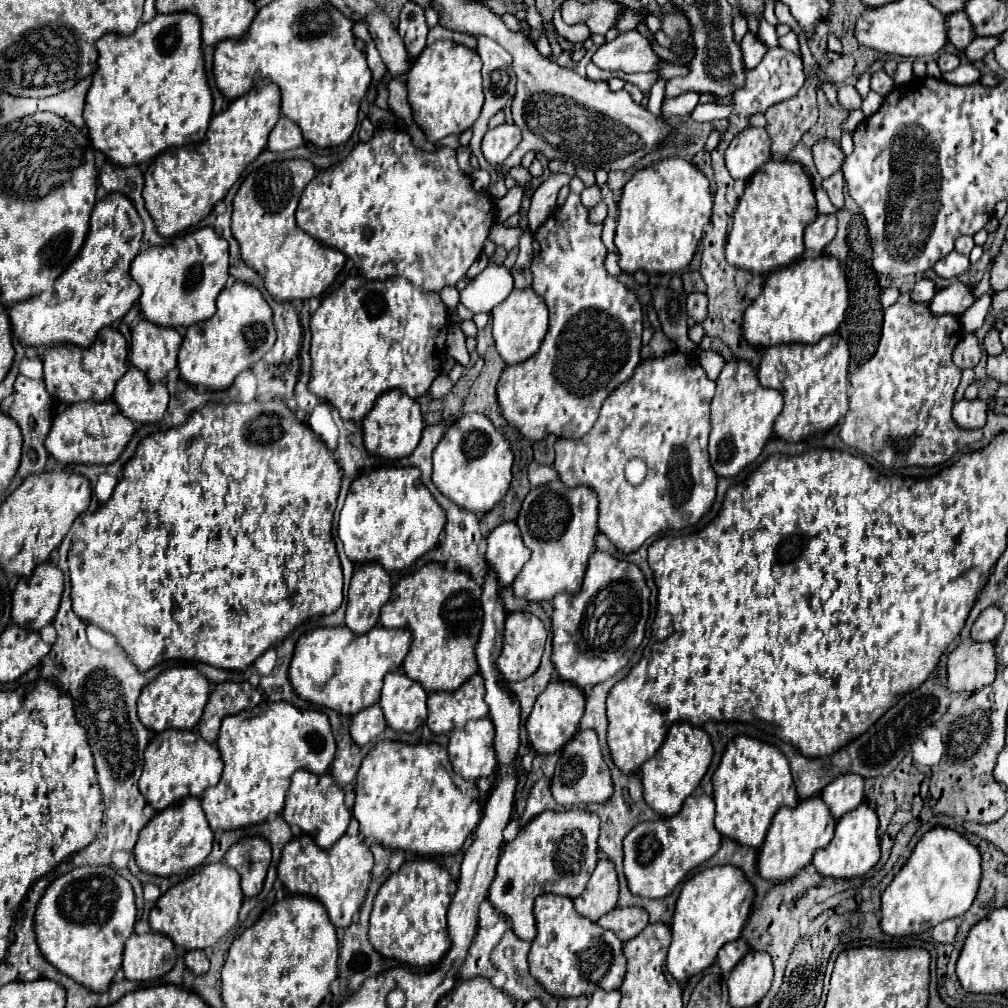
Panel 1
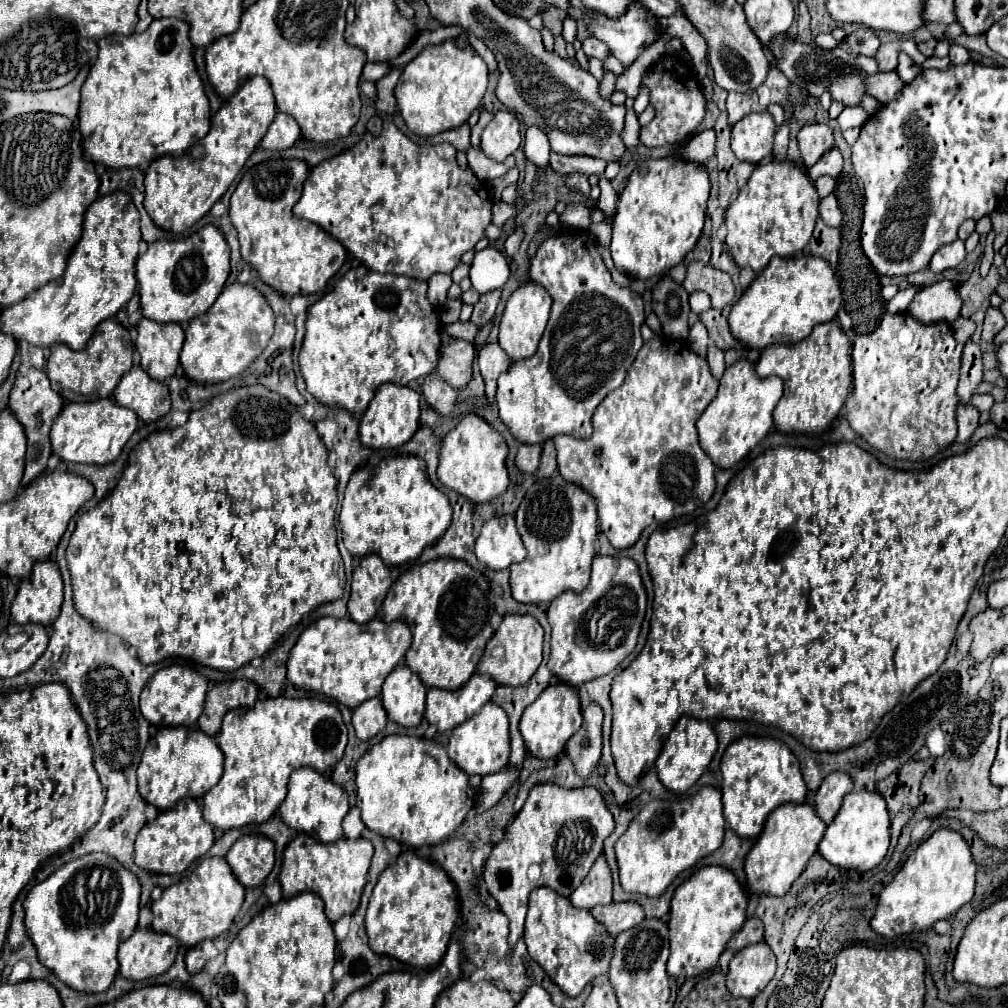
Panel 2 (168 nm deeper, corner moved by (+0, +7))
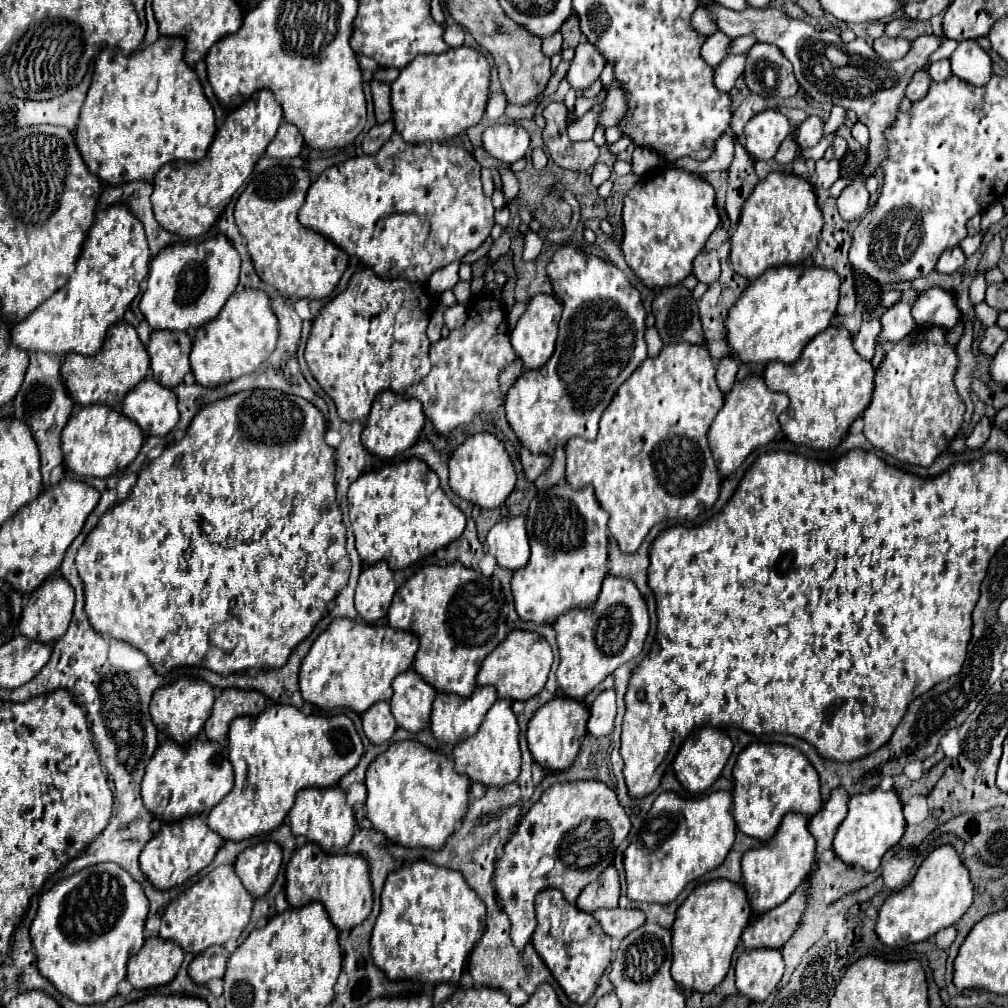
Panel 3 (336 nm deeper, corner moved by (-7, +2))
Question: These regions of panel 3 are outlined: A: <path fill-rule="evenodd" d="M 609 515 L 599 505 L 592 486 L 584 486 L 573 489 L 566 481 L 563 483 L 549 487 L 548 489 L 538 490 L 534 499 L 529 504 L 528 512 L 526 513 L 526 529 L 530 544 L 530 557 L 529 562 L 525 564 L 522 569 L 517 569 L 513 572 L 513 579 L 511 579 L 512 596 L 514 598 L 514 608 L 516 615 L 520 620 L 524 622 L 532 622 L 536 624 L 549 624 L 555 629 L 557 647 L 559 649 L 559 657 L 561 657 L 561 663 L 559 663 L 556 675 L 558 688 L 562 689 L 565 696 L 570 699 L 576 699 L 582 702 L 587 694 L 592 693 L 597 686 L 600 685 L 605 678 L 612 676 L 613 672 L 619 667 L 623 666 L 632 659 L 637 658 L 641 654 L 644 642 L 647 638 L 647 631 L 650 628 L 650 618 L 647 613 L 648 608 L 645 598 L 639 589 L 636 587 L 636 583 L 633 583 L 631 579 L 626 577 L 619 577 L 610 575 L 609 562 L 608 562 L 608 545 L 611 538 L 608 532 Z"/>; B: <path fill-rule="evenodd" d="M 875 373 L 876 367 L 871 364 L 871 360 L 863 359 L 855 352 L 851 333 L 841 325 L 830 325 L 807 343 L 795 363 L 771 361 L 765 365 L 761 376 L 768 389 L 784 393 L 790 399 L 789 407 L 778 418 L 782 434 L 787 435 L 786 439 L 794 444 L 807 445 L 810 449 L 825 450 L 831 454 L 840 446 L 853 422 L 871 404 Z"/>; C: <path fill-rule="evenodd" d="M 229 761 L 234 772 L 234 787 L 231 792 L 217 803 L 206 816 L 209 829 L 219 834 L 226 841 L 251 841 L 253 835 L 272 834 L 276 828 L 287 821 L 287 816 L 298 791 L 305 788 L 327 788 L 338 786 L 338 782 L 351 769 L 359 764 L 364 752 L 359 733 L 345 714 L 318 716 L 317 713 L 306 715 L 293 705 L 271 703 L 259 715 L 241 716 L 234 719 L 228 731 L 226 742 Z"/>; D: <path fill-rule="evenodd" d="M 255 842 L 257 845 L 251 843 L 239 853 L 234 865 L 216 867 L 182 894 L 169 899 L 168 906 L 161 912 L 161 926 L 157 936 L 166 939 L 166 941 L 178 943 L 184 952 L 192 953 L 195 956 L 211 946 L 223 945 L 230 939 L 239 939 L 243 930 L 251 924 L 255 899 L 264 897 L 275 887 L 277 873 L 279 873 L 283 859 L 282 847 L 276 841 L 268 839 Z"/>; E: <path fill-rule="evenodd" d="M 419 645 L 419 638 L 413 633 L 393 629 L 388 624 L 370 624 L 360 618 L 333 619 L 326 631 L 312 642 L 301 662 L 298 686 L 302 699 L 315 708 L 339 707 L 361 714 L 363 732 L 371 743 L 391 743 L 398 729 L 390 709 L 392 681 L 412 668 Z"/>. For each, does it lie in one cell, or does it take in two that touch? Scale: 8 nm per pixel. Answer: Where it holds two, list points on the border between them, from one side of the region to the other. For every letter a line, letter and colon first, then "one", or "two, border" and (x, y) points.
A: two, border (609, 574), (602, 581), (599, 594), (590, 606), (571, 608), (551, 624)
B: one
C: one
D: two, border (234, 865), (234, 872), (242, 885), (255, 898)
E: two, border (389, 702), (387, 700), (379, 700), (361, 714)

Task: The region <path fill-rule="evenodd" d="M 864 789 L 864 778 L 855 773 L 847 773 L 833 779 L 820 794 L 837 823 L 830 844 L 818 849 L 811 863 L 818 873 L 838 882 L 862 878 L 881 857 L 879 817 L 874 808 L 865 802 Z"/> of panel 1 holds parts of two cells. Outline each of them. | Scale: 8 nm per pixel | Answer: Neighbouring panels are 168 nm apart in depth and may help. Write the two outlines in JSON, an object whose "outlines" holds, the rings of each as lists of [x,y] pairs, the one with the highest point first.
{"outlines":[[[[847,773],[833,779],[828,786],[822,790],[822,800],[828,806],[829,812],[834,820],[840,818],[856,809],[857,805],[865,802],[865,779],[855,773]]],[[[863,802],[837,820],[830,844],[818,849],[811,863],[821,875],[838,882],[862,878],[880,859],[879,817],[869,803]]]]}

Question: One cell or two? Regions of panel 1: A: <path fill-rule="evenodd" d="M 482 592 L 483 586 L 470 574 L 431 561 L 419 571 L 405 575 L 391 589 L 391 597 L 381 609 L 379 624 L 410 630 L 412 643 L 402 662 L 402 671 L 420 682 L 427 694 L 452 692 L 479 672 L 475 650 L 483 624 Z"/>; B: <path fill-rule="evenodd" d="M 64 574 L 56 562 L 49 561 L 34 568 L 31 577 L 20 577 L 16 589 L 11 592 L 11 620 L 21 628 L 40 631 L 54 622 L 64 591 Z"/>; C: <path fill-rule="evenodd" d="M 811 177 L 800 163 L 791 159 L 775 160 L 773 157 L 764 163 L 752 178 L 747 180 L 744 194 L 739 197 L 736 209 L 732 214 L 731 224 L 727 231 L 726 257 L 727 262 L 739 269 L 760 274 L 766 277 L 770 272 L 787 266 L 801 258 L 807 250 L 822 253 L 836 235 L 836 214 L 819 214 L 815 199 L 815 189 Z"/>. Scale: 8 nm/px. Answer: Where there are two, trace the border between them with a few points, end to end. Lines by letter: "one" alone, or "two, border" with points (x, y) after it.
A: one
B: one
C: two, border (819, 214), (803, 232), (805, 248)

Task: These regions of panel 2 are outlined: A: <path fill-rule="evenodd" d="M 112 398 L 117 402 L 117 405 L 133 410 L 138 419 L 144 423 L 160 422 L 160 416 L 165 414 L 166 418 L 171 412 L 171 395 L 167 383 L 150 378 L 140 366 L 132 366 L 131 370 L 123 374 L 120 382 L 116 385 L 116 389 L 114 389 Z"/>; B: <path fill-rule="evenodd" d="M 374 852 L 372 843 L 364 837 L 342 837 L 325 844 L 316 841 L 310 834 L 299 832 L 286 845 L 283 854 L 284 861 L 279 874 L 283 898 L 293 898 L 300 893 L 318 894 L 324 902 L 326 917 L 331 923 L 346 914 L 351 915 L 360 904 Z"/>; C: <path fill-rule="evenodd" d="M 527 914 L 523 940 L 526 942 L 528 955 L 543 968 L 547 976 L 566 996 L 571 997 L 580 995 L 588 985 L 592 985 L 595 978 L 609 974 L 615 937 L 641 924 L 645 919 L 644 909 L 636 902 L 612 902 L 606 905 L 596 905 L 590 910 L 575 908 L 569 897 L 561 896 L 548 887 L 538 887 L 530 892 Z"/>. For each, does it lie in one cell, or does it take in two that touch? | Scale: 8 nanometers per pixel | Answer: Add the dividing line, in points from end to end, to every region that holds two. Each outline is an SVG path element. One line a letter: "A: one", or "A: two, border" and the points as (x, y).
A: one
B: one
C: two, border (590, 910), (591, 915), (614, 937)

